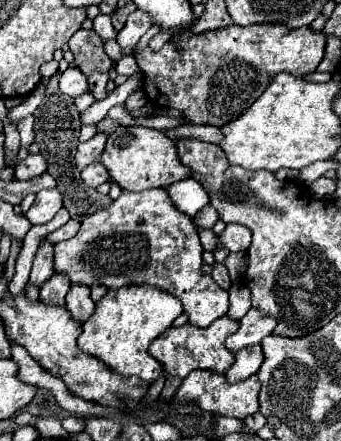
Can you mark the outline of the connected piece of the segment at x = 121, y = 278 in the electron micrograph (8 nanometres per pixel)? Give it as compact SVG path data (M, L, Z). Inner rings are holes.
M164 188L122 192L108 208L86 216L74 238L54 246L54 272L66 274L72 284L84 286L152 286L176 298L184 306L188 322L208 326L228 312L228 292L210 274L202 272L202 242L192 218L180 212Z

